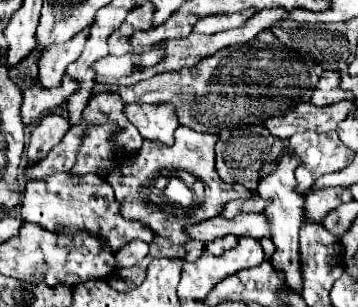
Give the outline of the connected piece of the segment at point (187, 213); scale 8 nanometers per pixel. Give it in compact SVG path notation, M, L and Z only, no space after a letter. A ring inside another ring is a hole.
M179 125L175 131L175 143L171 147L167 147L165 143L159 141L145 141L141 151L139 151L139 161L135 159L133 165L123 165L113 169L105 179L107 183L111 183L111 187L115 189L115 199L119 203L119 213L125 219L131 221L139 221L143 225L147 225L155 235L167 237L171 243L183 245L185 241L189 241L189 237L185 235L185 227L187 225L195 225L203 219L215 217L223 211L225 203L231 199L245 199L251 197L249 189L245 189L243 185L237 183L225 183L221 181L221 177L217 175L215 169L215 143L219 139L211 133L197 133L189 127ZM197 171L211 171L209 175L199 175ZM181 173L189 173L195 179L201 179L201 203L193 201L193 207L185 207L171 203L163 189L165 183L169 183L171 177L179 177Z

